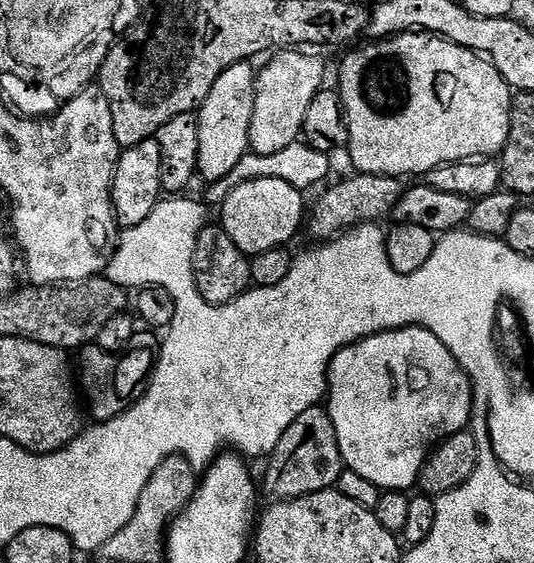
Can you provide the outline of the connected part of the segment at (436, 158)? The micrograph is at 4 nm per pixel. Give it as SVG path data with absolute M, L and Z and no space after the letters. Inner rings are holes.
M412 32L409 34L396 34L393 38L368 41L368 46L356 45L343 58L339 66L339 86L337 93L343 102L343 111L347 113L349 124L349 144L347 150L351 154L351 162L354 168L361 174L388 174L390 178L402 179L403 174L419 174L426 176L433 168L437 168L442 162L466 162L468 160L487 160L492 156L502 155L509 128L511 127L511 100L513 91L507 81L497 72L492 62L487 61L481 54L474 54L471 50L461 48L444 38L436 38L433 34Z

